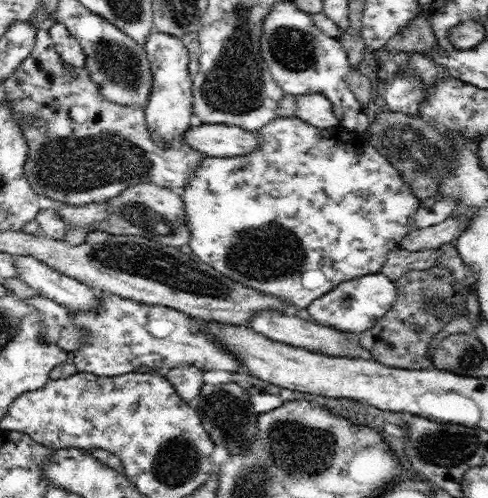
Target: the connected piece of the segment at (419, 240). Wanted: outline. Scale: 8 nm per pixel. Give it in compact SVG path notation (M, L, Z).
M448 217L435 225L415 228L401 240L400 247L410 252L438 249L442 244L454 243L462 230L466 230L466 218Z

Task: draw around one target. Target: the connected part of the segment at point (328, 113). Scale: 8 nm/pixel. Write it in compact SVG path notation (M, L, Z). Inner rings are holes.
M302 94L296 97L296 116L314 128L328 129L340 125L340 120L332 112L335 101L323 94Z

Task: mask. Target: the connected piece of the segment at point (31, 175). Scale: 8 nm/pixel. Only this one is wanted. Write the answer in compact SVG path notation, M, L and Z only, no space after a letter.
M37 28L36 32L34 48L29 58L3 82L5 100L9 102L14 114L18 112L17 123L28 145L23 174L32 190L52 200L84 206L90 202L108 201L118 196L122 190L138 183L151 182L161 187L183 187L191 172L206 157L205 154L194 150L183 140L158 145L150 135L142 107L108 101L85 67L74 68L72 75L68 74L49 31Z

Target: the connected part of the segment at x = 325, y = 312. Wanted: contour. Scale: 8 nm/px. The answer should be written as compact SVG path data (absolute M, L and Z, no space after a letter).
M380 270L375 274L363 275L361 278L342 282L334 290L312 302L307 310L311 318L320 324L332 327L336 331L361 335L372 329L378 318L382 318L388 310L392 309L396 298L396 284Z

